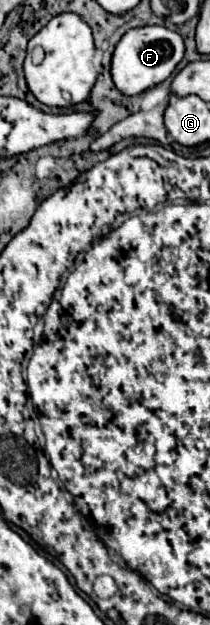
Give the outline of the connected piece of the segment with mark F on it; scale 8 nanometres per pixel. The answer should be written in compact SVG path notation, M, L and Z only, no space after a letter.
M142 26L128 30L114 48L112 54L112 82L124 96L136 96L160 82L164 82L178 62L184 58L184 40L178 32L164 26Z

